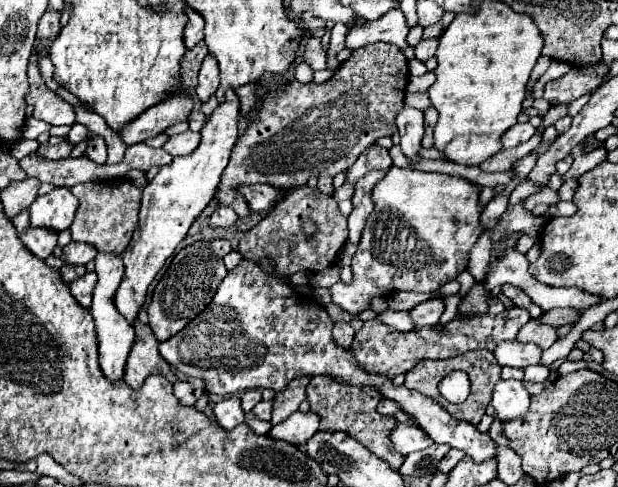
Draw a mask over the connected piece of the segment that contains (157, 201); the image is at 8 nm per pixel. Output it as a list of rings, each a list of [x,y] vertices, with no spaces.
[[[227,89],[225,101],[219,103],[219,107],[205,119],[199,147],[191,155],[173,157],[173,161],[169,165],[163,165],[157,177],[143,191],[139,229],[135,231],[129,247],[123,253],[125,277],[121,279],[121,285],[115,293],[115,305],[129,323],[137,319],[137,313],[143,307],[147,295],[147,287],[151,285],[167,257],[185,239],[191,223],[215,197],[221,173],[227,167],[231,149],[239,137],[239,115],[239,97],[233,93],[233,89]]]

